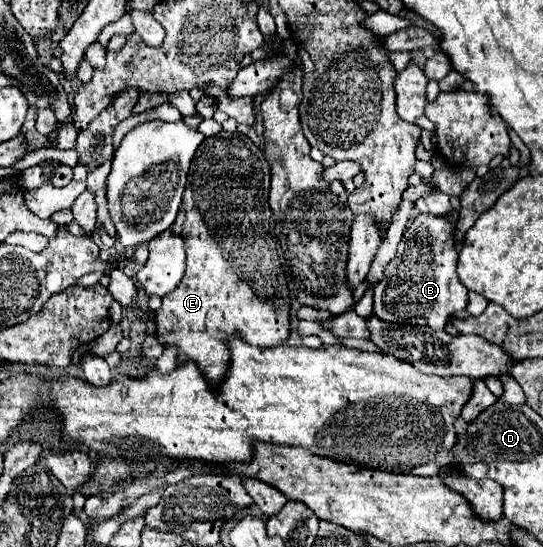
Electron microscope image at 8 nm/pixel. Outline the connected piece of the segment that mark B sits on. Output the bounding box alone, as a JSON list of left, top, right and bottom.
[374,213,468,329]

